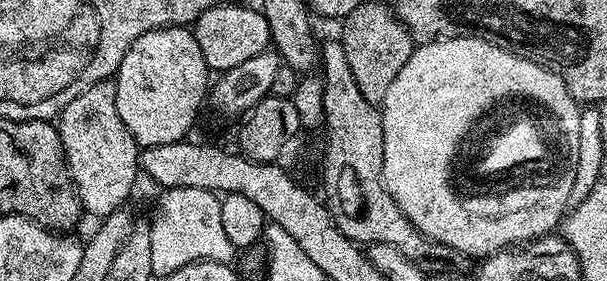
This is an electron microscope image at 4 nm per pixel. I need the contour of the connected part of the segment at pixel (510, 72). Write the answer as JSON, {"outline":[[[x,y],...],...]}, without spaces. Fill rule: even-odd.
{"outline":[[[465,36],[464,38],[448,38],[437,40],[431,44],[418,44],[414,52],[404,62],[400,74],[396,74],[396,82],[388,86],[388,94],[384,94],[380,111],[384,126],[384,166],[382,181],[392,194],[396,206],[410,219],[428,238],[440,242],[449,248],[456,246],[460,252],[460,234],[456,234],[440,214],[440,208],[446,200],[446,160],[450,160],[450,152],[454,152],[454,140],[462,136],[462,128],[470,124],[470,116],[478,116],[494,96],[502,96],[502,92],[530,92],[530,96],[542,96],[554,112],[558,112],[558,83],[562,81],[552,70],[532,62],[528,58],[520,58],[492,42],[484,42],[480,38]]]}

